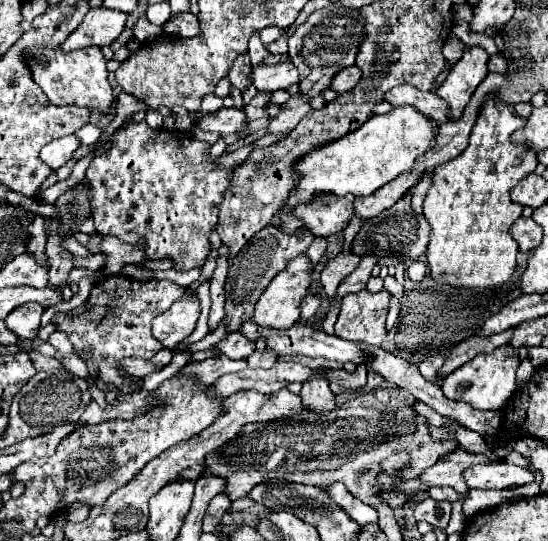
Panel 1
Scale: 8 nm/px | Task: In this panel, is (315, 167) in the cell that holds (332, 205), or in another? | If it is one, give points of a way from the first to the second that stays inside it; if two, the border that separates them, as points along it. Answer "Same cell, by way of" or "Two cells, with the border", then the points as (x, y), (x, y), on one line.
Two cells, with the border (291, 211), (296, 205), (311, 200), (316, 193), (332, 192), (337, 194), (337, 196), (353, 195), (354, 197)

